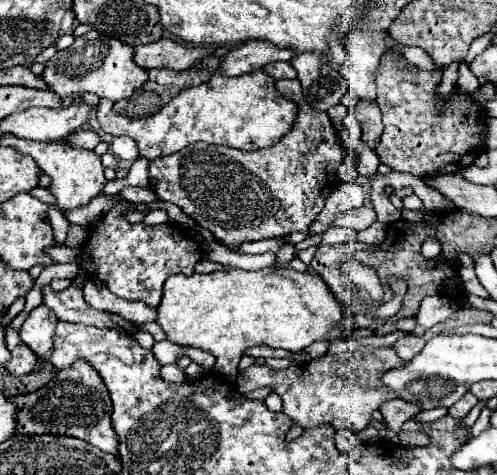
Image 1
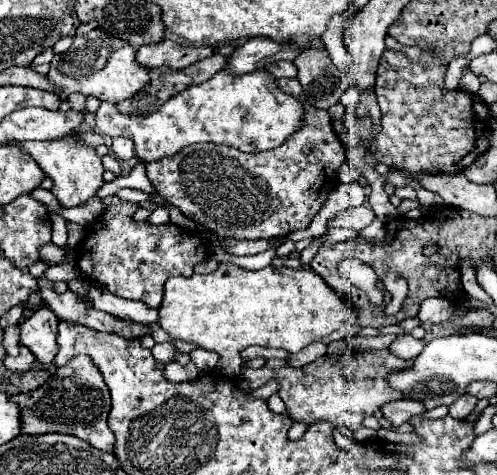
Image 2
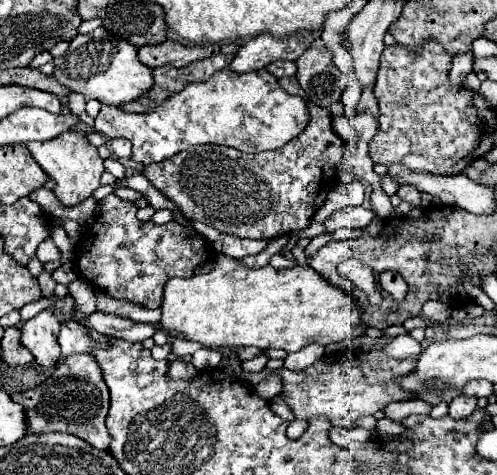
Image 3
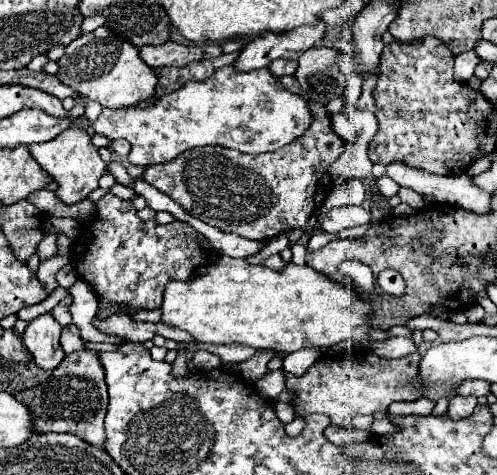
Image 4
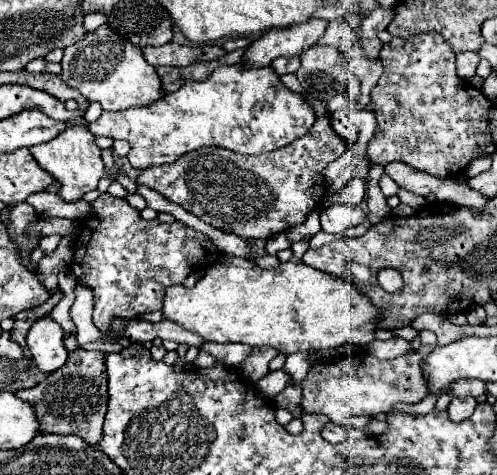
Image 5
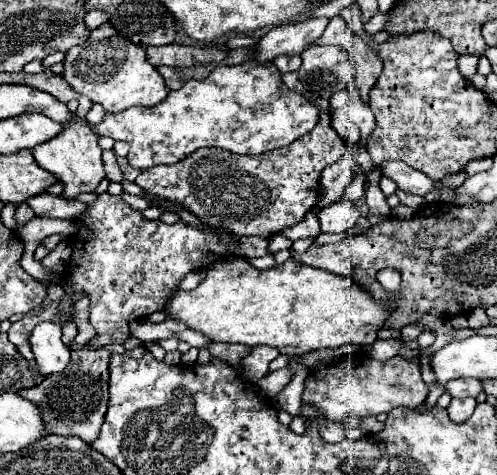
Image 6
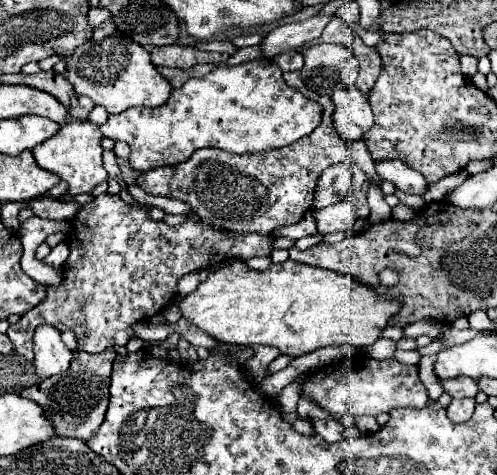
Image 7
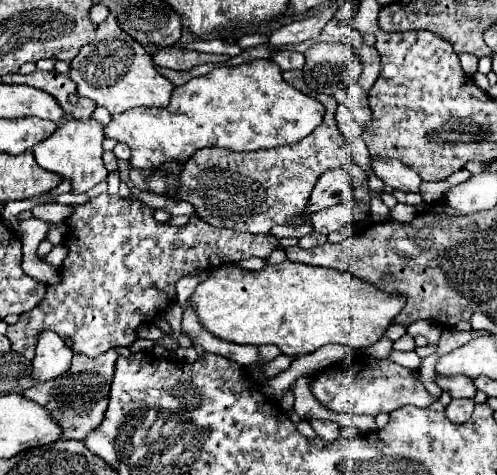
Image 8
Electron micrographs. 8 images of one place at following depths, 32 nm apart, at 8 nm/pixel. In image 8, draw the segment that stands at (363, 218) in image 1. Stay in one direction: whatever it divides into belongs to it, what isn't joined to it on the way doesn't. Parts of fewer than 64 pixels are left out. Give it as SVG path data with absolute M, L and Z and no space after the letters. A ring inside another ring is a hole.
M336 204L336 206L330 206L330 208L324 208L316 214L310 216L312 220L312 226L316 232L320 234L330 234L330 232L336 232L336 230L342 230L346 228L350 222L352 222L352 206L350 204Z

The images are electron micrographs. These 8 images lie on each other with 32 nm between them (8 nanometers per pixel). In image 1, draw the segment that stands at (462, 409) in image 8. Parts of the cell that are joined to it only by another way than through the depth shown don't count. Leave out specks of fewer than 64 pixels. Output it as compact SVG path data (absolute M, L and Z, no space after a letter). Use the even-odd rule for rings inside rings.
M466 392L457 403L448 409L448 415L456 420L462 419L476 404L478 404L478 398L472 396L472 392Z

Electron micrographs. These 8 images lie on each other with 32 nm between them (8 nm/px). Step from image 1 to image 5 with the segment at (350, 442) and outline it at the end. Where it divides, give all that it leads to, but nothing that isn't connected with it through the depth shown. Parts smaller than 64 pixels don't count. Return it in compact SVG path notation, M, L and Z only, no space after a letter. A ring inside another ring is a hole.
M328 422L324 428L322 428L322 436L332 442L332 444L342 444L344 440L348 440L348 430L340 424L332 424Z

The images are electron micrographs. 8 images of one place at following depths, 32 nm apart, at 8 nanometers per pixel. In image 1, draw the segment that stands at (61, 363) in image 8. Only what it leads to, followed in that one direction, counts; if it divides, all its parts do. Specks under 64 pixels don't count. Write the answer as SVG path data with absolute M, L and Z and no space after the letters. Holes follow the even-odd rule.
M40 304L36 306L26 322L20 328L20 338L24 344L28 344L32 348L32 352L36 352L36 356L40 358L50 358L50 348L52 348L52 336L54 336L54 328L56 328L56 314L46 306Z

